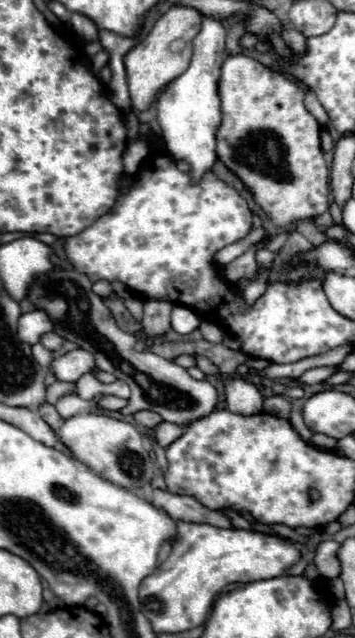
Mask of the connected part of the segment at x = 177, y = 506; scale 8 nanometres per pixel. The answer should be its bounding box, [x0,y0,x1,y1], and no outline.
[151,488,231,528]

